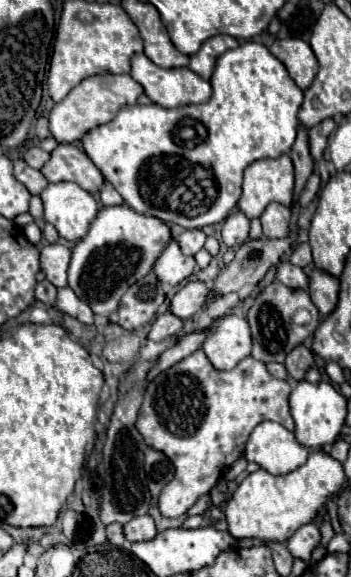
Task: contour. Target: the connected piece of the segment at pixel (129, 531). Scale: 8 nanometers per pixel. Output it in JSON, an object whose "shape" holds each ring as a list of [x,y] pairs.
{"shape":[[[148,514],[146,516],[136,516],[136,518],[132,518],[132,522],[128,522],[124,526],[124,536],[130,542],[152,540],[156,536],[156,526],[154,526],[154,522]]]}

